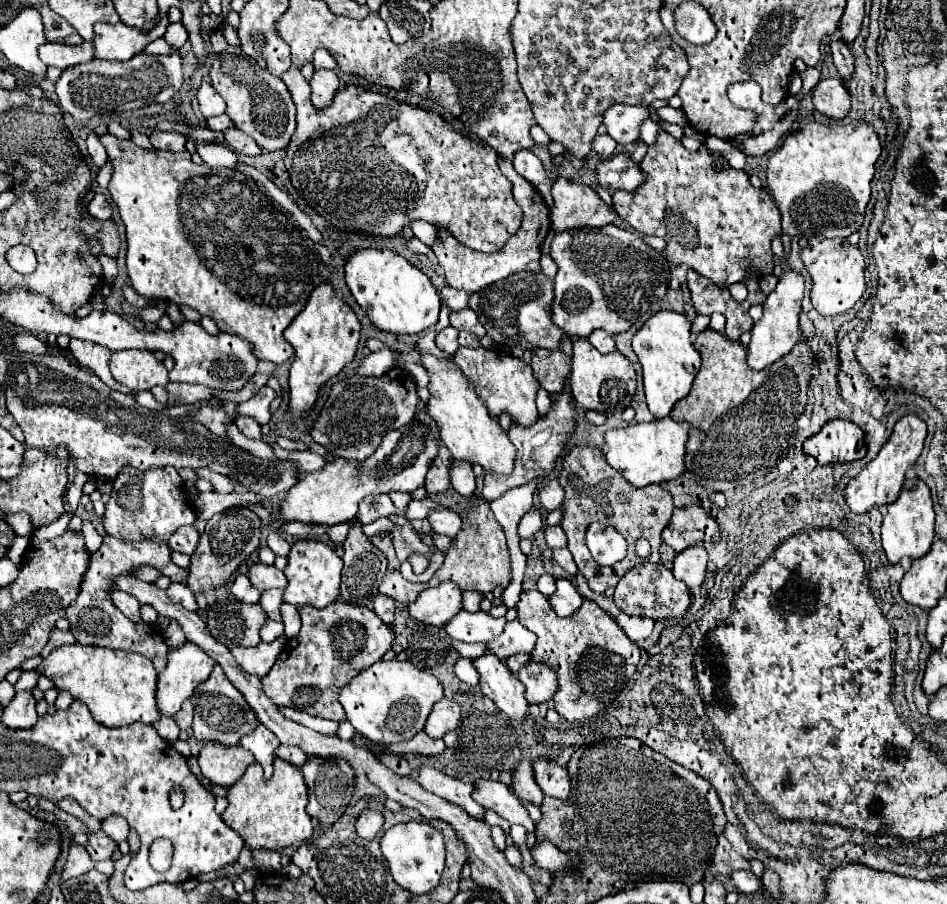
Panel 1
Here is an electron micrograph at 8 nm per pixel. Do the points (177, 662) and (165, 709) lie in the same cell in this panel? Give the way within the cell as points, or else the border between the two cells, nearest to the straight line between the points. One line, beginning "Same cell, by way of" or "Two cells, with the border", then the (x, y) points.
Same cell, by way of (174, 686)

